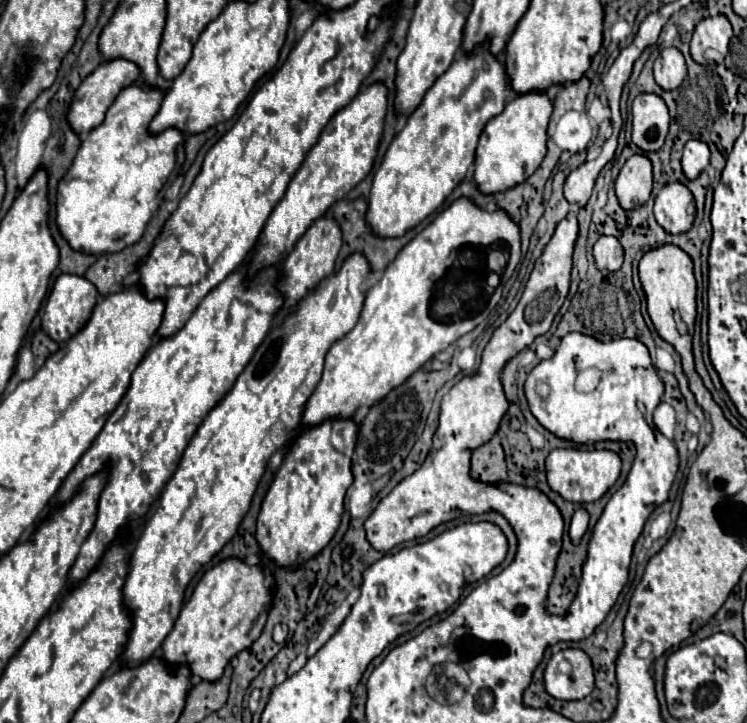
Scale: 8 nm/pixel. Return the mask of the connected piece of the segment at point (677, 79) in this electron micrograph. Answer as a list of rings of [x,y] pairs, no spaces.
[[[666,48],[654,62],[654,80],[662,90],[676,90],[686,78],[686,62],[680,50]]]

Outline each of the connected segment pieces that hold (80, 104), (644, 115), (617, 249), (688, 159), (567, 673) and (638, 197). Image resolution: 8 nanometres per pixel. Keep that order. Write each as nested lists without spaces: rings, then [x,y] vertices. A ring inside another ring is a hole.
[[[114,58],[114,60],[102,62],[102,64],[80,84],[80,88],[78,88],[76,94],[74,94],[74,100],[72,100],[72,106],[70,106],[70,114],[68,114],[68,120],[70,120],[70,126],[74,128],[74,132],[76,132],[76,134],[88,134],[92,128],[96,128],[96,126],[104,120],[104,116],[106,116],[108,108],[112,106],[112,102],[116,100],[118,92],[120,92],[124,86],[138,82],[140,74],[142,74],[142,72],[140,72],[138,64],[134,64],[132,60],[126,60],[126,58]]]
[[[638,94],[632,102],[632,142],[644,152],[658,152],[668,134],[668,108],[656,94]]]
[[[600,236],[594,244],[594,260],[602,272],[616,272],[622,266],[624,250],[614,236]]]
[[[690,140],[684,146],[684,154],[682,154],[682,172],[688,180],[696,180],[700,176],[700,172],[708,166],[710,162],[710,150],[704,142],[700,140]]]
[[[578,648],[554,654],[544,670],[544,686],[552,698],[582,700],[594,688],[594,670],[590,658]]]
[[[636,154],[622,166],[614,184],[618,202],[624,210],[634,210],[650,198],[652,192],[652,164],[646,156]]]

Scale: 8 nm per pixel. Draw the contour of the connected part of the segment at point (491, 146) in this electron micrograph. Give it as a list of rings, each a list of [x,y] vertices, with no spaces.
[[[544,90],[518,94],[506,104],[506,108],[498,116],[494,116],[486,124],[478,142],[476,170],[474,170],[474,180],[478,182],[478,188],[482,192],[488,194],[508,190],[536,172],[536,168],[546,156],[546,140],[548,140],[546,128],[552,108],[554,102]]]

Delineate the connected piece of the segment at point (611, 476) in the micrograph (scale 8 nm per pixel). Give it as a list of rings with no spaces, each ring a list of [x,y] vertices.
[[[552,450],[546,458],[548,486],[574,504],[596,502],[620,476],[620,458],[610,450]]]

